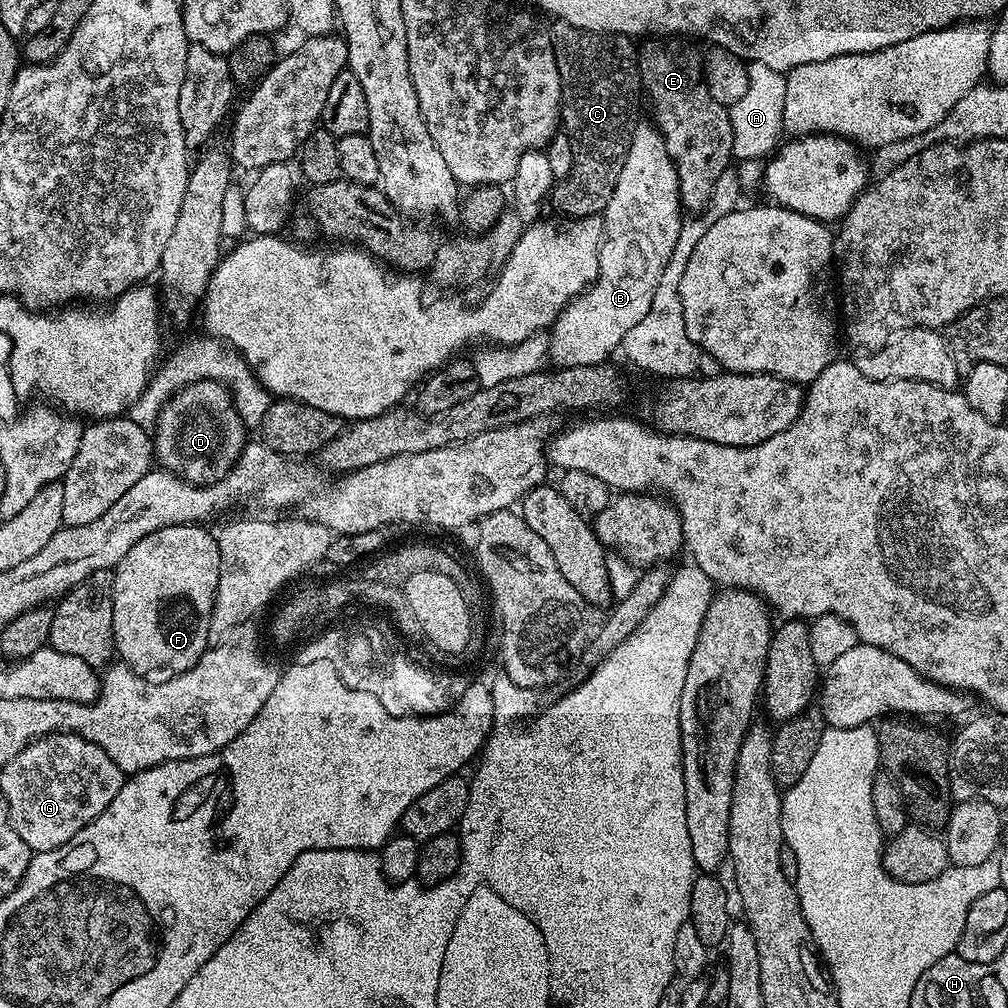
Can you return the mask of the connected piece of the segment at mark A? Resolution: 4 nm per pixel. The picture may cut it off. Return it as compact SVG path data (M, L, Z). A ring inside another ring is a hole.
M757 60L748 64L746 93L728 108L732 154L737 161L760 160L771 155L779 147L785 133L782 122L783 107L786 102L785 78L785 73L773 70Z

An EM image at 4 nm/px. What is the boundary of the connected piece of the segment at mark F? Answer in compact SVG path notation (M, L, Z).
M179 524L154 530L142 542L134 542L112 572L114 652L139 676L190 670L210 647L220 551L215 535L204 528Z

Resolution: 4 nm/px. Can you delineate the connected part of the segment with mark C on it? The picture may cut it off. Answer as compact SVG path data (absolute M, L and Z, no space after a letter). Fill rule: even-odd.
M553 21L551 42L558 66L560 84L560 119L563 133L570 138L574 160L567 178L557 181L550 193L551 203L568 218L596 216L609 204L618 176L628 157L629 142L638 123L638 98L641 99L640 71L637 68L637 45L628 36L616 33L584 31L564 21Z

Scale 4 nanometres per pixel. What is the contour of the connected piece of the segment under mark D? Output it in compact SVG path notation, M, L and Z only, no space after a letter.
M202 380L175 392L156 418L154 429L154 460L163 471L173 472L191 484L213 484L221 480L236 463L246 443L246 429L232 402L232 393L218 380Z

